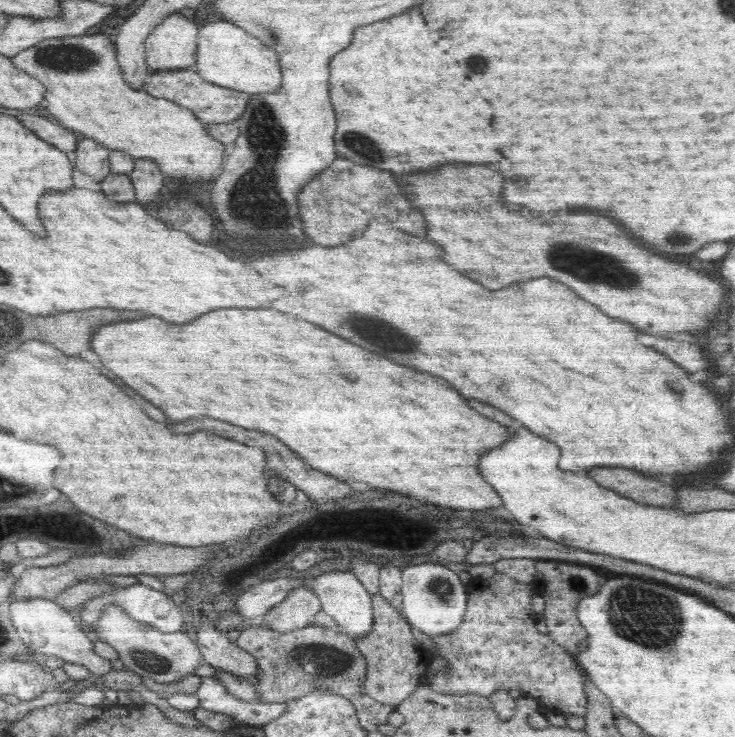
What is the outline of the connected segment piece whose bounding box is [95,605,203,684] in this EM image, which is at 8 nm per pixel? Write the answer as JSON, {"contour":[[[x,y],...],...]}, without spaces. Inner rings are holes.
{"contour":[[[118,605],[106,606],[95,622],[95,635],[96,640],[109,644],[115,650],[117,660],[128,670],[160,684],[173,683],[194,674],[200,661],[203,661],[198,645],[186,635],[185,630],[163,633],[130,618]]]}

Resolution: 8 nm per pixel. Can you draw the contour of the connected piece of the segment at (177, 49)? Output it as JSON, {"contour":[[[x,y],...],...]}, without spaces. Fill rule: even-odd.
{"contour":[[[181,13],[169,14],[146,38],[149,72],[193,68],[197,59],[198,26]]]}

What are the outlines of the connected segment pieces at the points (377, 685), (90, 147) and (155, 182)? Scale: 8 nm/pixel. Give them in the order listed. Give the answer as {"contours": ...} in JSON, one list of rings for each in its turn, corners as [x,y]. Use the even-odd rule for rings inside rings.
{"contours":[[[[380,594],[372,595],[371,605],[374,624],[372,632],[362,640],[355,640],[368,664],[364,689],[370,697],[383,705],[397,705],[406,700],[418,685],[423,684],[431,656],[428,650],[414,639],[406,617],[394,605]]],[[[84,137],[77,142],[76,168],[90,176],[95,183],[102,182],[111,173],[109,151],[108,147]]],[[[150,158],[135,159],[135,165],[132,172],[129,172],[134,192],[136,193],[136,202],[148,207],[154,205],[154,201],[161,194],[164,186],[164,176],[158,164]]]]}

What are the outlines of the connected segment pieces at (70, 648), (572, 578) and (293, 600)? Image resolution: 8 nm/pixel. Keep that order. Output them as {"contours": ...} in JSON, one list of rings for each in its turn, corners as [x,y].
{"contours":[[[[27,598],[9,600],[8,616],[18,631],[21,641],[32,650],[43,656],[57,656],[64,662],[82,664],[92,674],[106,674],[114,671],[110,661],[98,656],[93,649],[93,642],[84,635],[84,632],[72,619],[66,609],[63,609],[53,600],[44,598]]],[[[537,560],[535,572],[535,587],[538,594],[545,600],[545,622],[547,624],[548,635],[553,641],[561,646],[563,650],[576,659],[579,656],[580,642],[587,638],[586,629],[580,624],[576,614],[578,601],[586,595],[598,592],[603,582],[606,582],[606,574],[600,572],[596,574],[592,568],[561,563],[560,561],[540,561]]],[[[306,587],[293,588],[279,603],[272,605],[261,617],[263,625],[278,632],[288,632],[314,623],[314,618],[321,611],[318,595]]]]}

